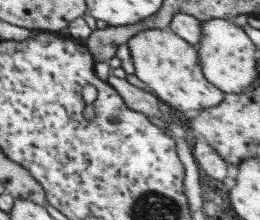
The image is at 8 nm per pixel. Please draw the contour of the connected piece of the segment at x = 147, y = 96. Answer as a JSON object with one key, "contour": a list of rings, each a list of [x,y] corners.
{"contour":[[[109,74],[106,83],[113,88],[124,101],[124,104],[131,111],[141,112],[143,115],[158,117],[170,121],[168,114],[162,114],[159,110],[159,99],[157,99],[150,91],[130,85],[126,79],[118,79],[118,77]]]}

